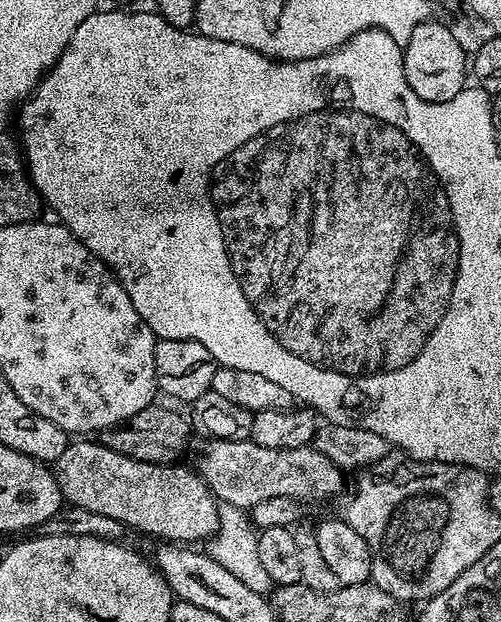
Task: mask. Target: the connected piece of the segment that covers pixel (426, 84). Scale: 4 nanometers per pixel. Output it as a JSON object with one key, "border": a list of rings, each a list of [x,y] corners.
{"border":[[[426,19],[420,21],[411,31],[409,40],[404,42],[405,74],[407,83],[421,99],[428,101],[446,101],[455,99],[459,91],[466,88],[465,73],[467,77],[467,53],[461,46],[461,41],[441,21]]]}

